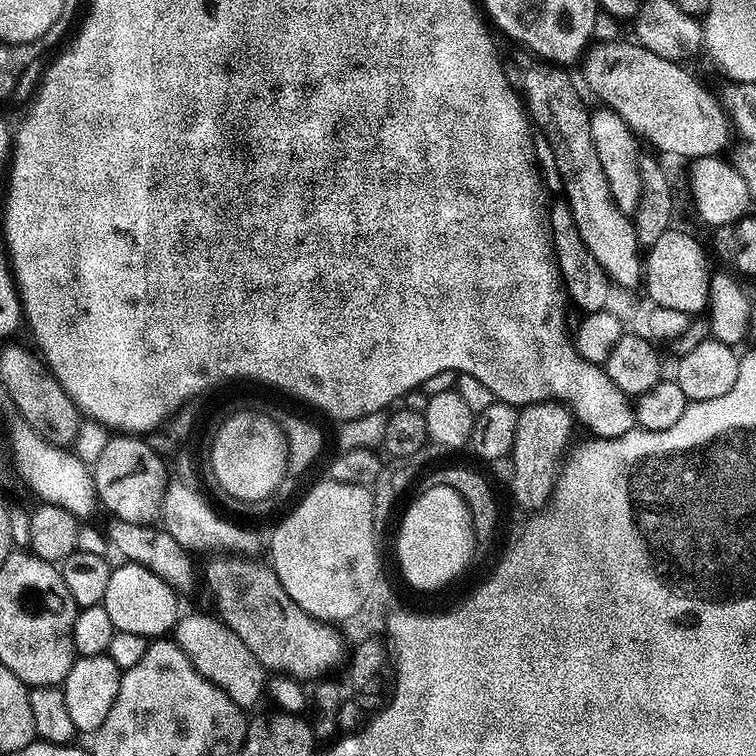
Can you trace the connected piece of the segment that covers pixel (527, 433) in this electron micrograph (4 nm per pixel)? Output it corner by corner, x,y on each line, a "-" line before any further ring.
543,400
540,404
526,404
519,409
510,463
512,463
512,496
522,507
540,510
551,501
562,473
562,461
569,451
568,443
572,440
572,422
574,424
573,410
564,402

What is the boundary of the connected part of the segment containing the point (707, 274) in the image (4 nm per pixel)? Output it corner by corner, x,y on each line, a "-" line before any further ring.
673,226
647,249
642,282
646,288
648,286
648,296
653,305
682,310
687,316
695,317
708,307
712,273
703,246
690,233

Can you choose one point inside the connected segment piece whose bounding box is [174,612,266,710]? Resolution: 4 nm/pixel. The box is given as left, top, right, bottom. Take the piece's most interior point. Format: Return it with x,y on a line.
214,649

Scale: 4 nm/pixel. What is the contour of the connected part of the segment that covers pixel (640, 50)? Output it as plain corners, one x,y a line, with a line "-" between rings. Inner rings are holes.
630,42
597,43
585,53
580,64
582,74
587,86
602,100
600,102
618,113
636,135
666,154
697,160
725,153
732,134
734,136
734,126
721,99
688,72
685,65
661,58
638,42

